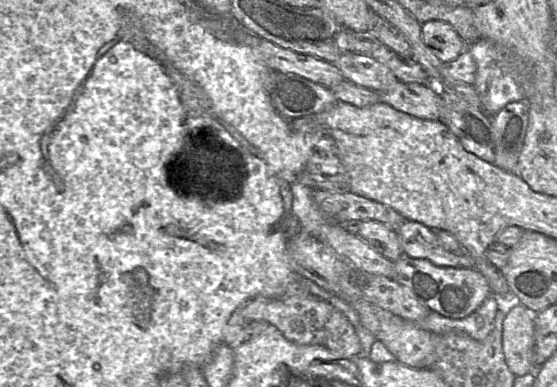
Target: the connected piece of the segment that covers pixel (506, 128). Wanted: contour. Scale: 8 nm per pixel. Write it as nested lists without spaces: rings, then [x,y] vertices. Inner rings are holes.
[[[527,101],[510,102],[491,116],[495,148],[494,165],[516,174],[529,120]]]

